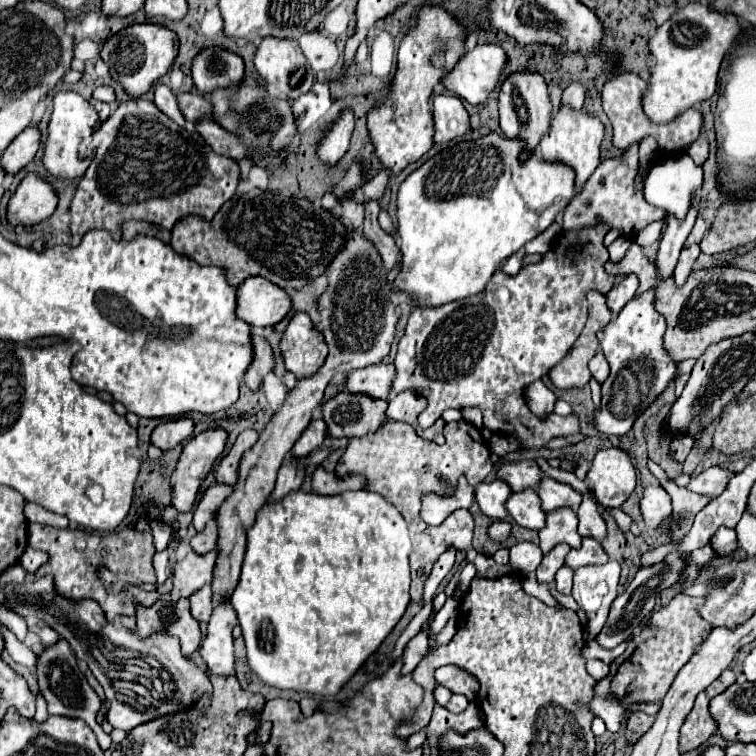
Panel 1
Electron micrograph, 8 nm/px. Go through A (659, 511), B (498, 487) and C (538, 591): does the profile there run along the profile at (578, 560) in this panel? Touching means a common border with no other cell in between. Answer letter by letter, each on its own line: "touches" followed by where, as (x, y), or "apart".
A: apart
B: apart
C: apart

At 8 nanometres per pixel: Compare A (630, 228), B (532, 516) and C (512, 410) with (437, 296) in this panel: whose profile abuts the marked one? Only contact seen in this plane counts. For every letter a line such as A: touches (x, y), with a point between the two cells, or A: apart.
A: touches (569, 201)
B: apart
C: touches (461, 297)

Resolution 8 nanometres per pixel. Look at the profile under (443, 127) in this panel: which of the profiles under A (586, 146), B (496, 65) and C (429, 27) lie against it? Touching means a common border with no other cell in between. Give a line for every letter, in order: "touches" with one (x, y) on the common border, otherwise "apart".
A: apart
B: touches (453, 94)
C: touches (432, 117)

